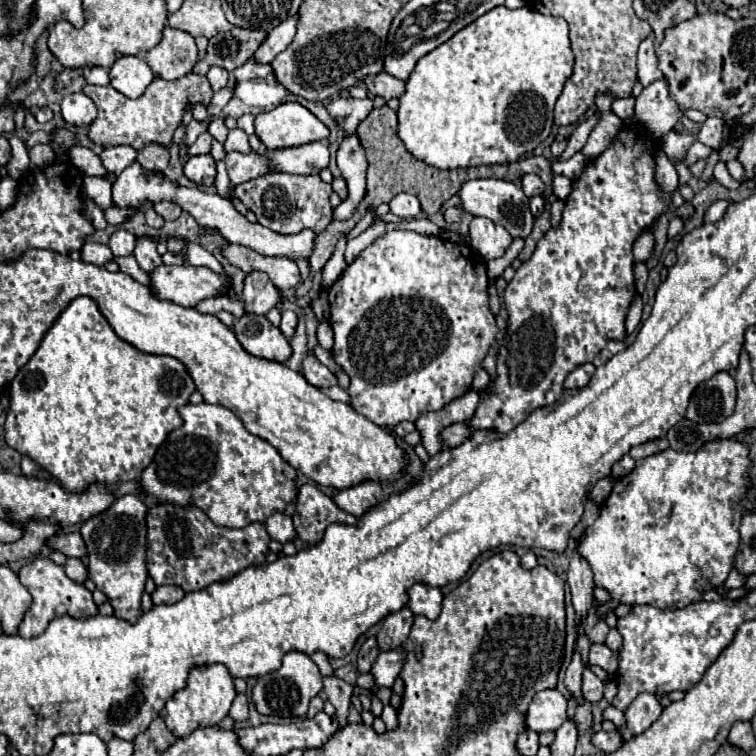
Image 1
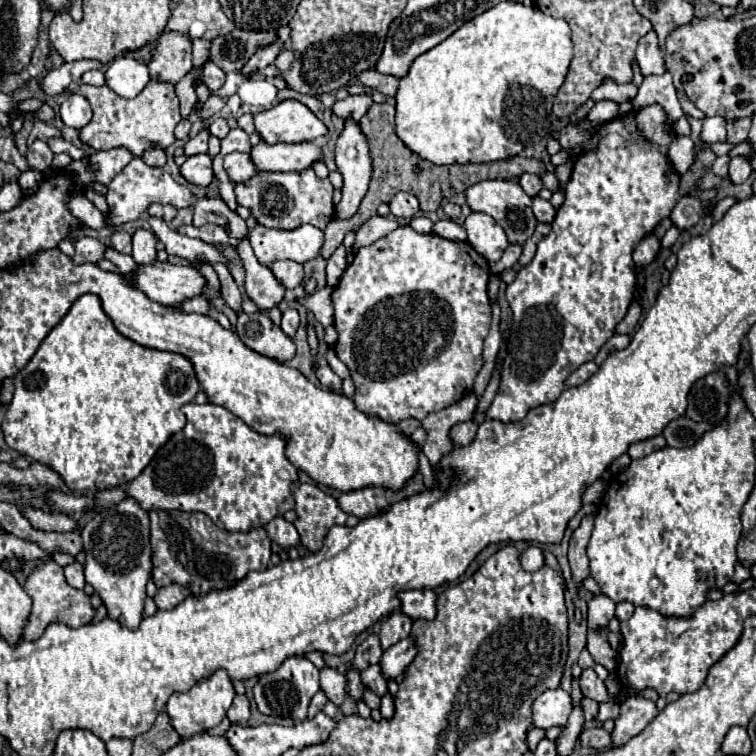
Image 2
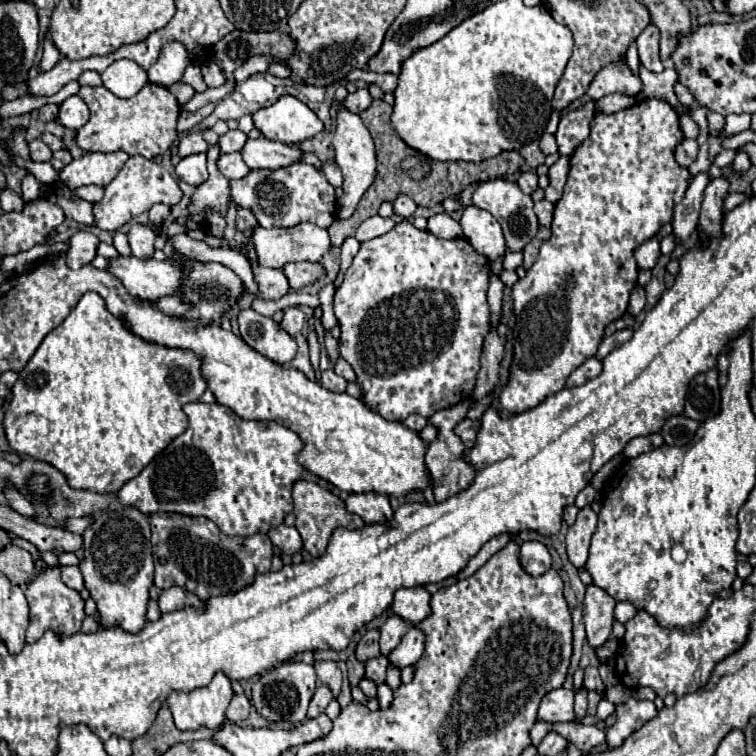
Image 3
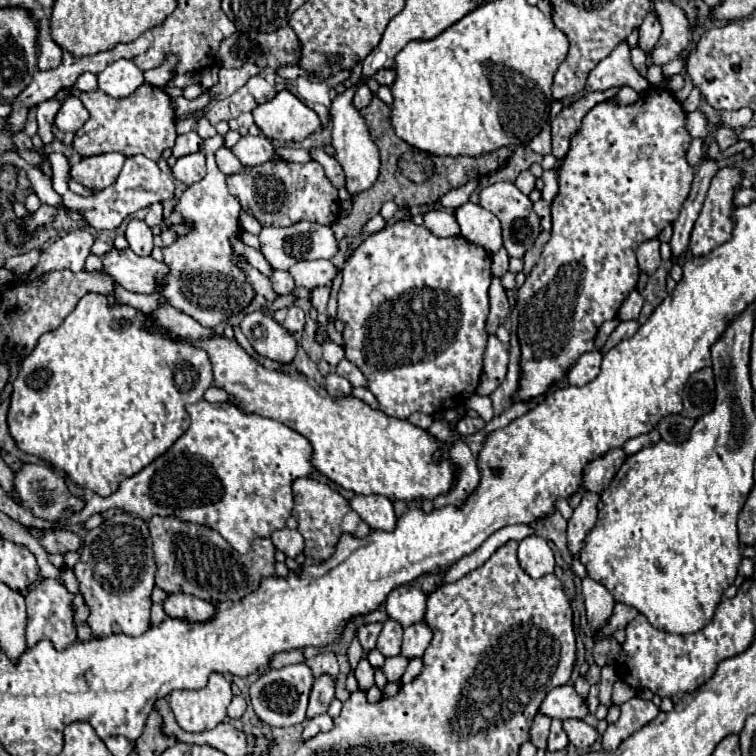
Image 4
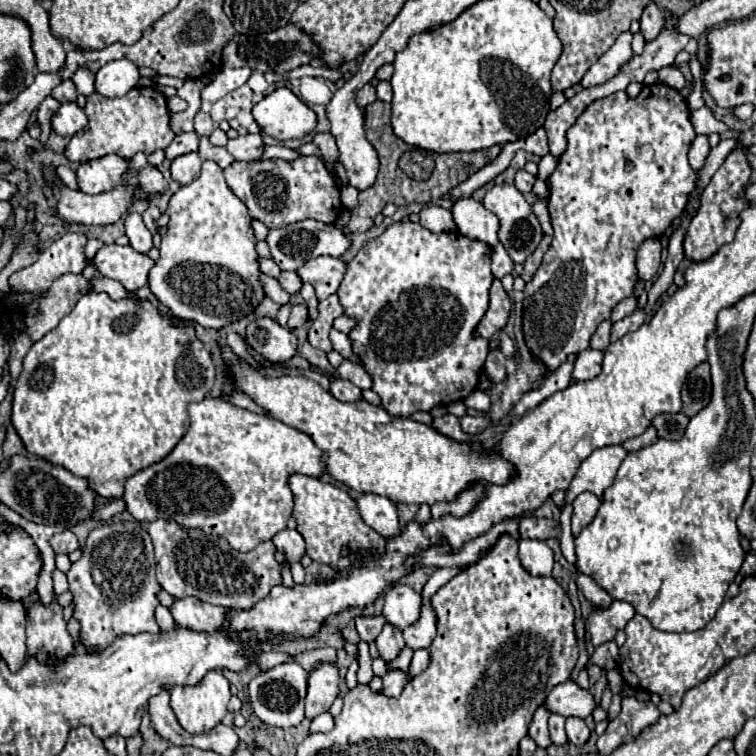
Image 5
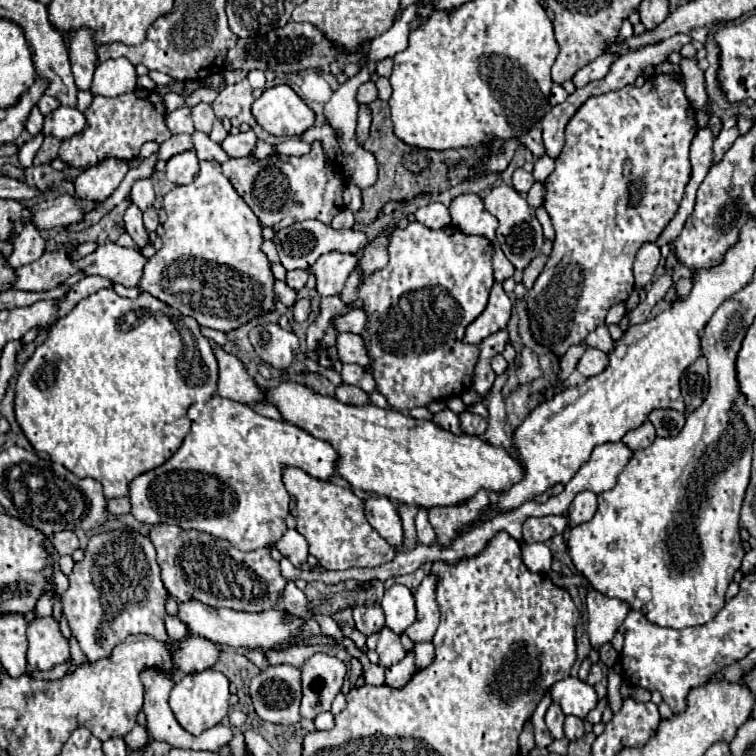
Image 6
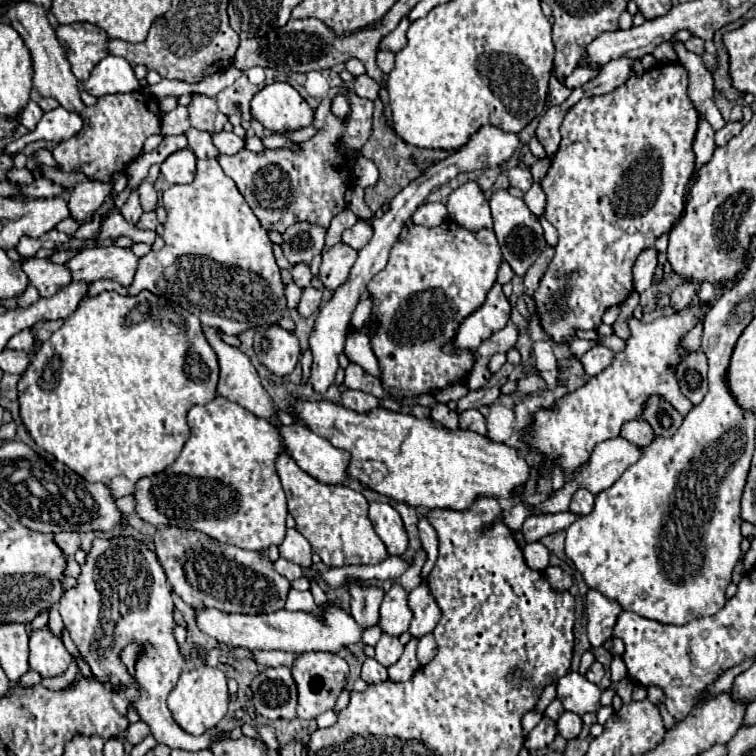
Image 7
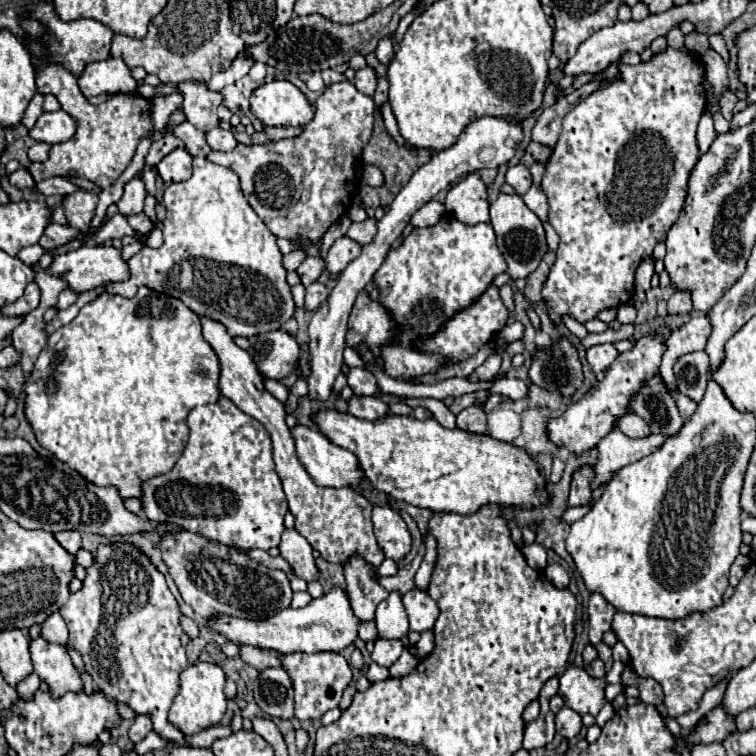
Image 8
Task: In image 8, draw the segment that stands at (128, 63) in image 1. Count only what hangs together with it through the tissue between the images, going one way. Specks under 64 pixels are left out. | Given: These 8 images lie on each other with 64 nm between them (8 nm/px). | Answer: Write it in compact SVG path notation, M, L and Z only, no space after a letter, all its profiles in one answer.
M108 58L88 64L78 76L78 86L86 98L98 94L134 94L136 80L130 76L128 66L122 60Z

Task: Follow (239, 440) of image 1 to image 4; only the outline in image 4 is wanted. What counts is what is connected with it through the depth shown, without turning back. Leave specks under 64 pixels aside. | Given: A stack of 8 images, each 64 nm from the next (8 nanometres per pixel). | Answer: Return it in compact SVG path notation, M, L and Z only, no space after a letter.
M200 400L186 406L186 410L192 420L190 428L174 442L174 446L166 454L162 454L132 478L126 478L112 496L102 498L96 492L84 490L86 506L82 512L70 518L70 524L82 524L92 514L110 508L122 508L142 520L150 520L156 514L174 516L178 520L194 522L220 532L220 536L240 554L246 554L256 538L270 538L274 530L284 528L292 512L292 482L314 472L312 444L282 422L258 414L248 414L234 404L214 404Z

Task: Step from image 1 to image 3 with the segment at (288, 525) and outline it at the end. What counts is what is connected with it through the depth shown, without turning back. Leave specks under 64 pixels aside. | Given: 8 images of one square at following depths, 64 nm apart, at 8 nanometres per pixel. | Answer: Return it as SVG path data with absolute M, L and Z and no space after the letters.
M280 524L280 526L272 528L268 532L268 536L270 536L272 544L278 546L288 556L292 556L292 554L296 554L296 552L302 550L302 538L300 538L300 534L298 534L296 528L290 528L286 524Z

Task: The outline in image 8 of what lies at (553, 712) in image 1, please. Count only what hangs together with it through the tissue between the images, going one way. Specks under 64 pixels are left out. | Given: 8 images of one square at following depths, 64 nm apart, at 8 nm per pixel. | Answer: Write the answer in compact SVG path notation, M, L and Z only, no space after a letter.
M614 662L610 672L604 678L592 678L584 668L568 666L566 672L560 676L560 688L558 694L564 698L564 702L576 710L578 714L592 714L596 716L600 708L606 704L606 684L620 682L624 664Z

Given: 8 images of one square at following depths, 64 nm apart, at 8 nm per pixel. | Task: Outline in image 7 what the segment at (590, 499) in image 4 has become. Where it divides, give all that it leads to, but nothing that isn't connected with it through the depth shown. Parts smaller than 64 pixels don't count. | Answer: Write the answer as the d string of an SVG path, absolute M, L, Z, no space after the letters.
M578 488L576 494L572 496L572 502L570 502L570 512L576 512L576 514L588 514L592 512L594 508L594 494L590 494L588 490L584 488Z

